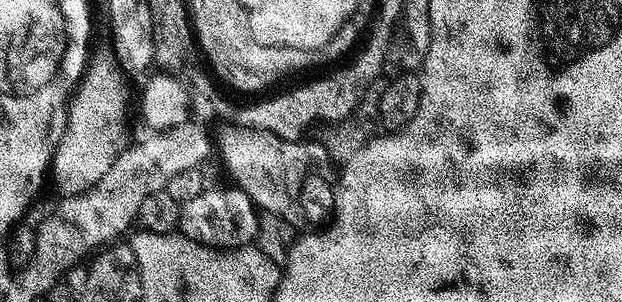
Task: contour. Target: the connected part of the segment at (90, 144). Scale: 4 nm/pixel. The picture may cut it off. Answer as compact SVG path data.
M113 68L93 69L83 76L70 100L66 130L54 152L52 181L58 184L62 197L75 197L93 189L104 175L108 175L112 163L124 148L126 91L122 87L123 78Z

